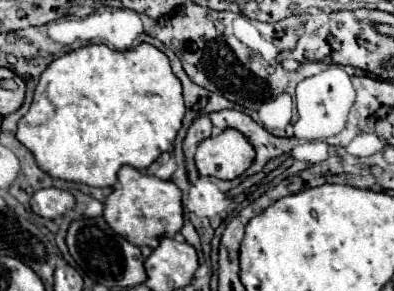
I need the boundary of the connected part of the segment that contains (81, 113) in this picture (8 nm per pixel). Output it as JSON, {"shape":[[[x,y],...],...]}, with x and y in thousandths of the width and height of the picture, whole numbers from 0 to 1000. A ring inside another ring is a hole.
{"shape":[[[358,148],[343,168],[327,175],[292,175],[277,168],[272,155],[221,155],[206,168],[190,168],[180,182],[165,182],[160,196],[140,203],[140,216],[129,216],[129,230],[119,230],[119,244],[109,244],[109,258],[99,265],[89,326],[84,326],[84,354],[74,388],[48,416],[48,443],[43,443],[43,478],[89,533],[94,567],[129,608],[140,615],[160,615],[160,622],[185,622],[185,629],[216,629],[226,643],[287,643],[297,636],[297,588],[312,567],[332,567],[353,588],[373,581],[409,526],[429,519],[429,505],[439,498],[439,478],[449,464],[449,450],[459,443],[459,416],[470,395],[470,354],[464,354],[464,326],[459,326],[459,285],[454,271],[439,258],[429,203],[419,182],[409,182],[404,168],[393,168],[378,148]]]}

